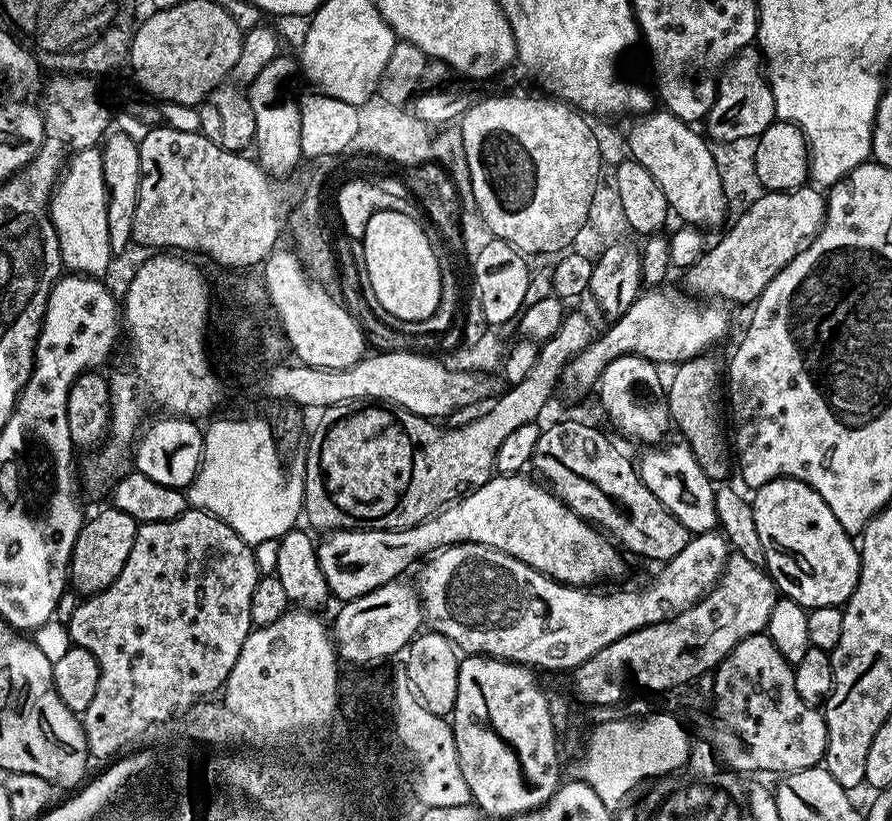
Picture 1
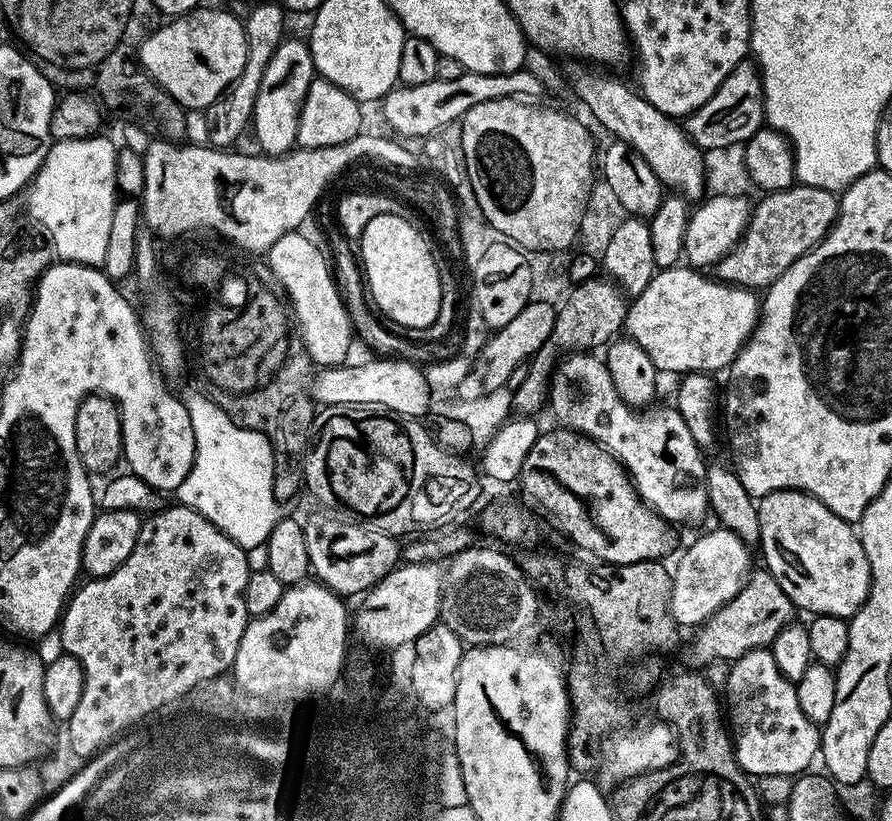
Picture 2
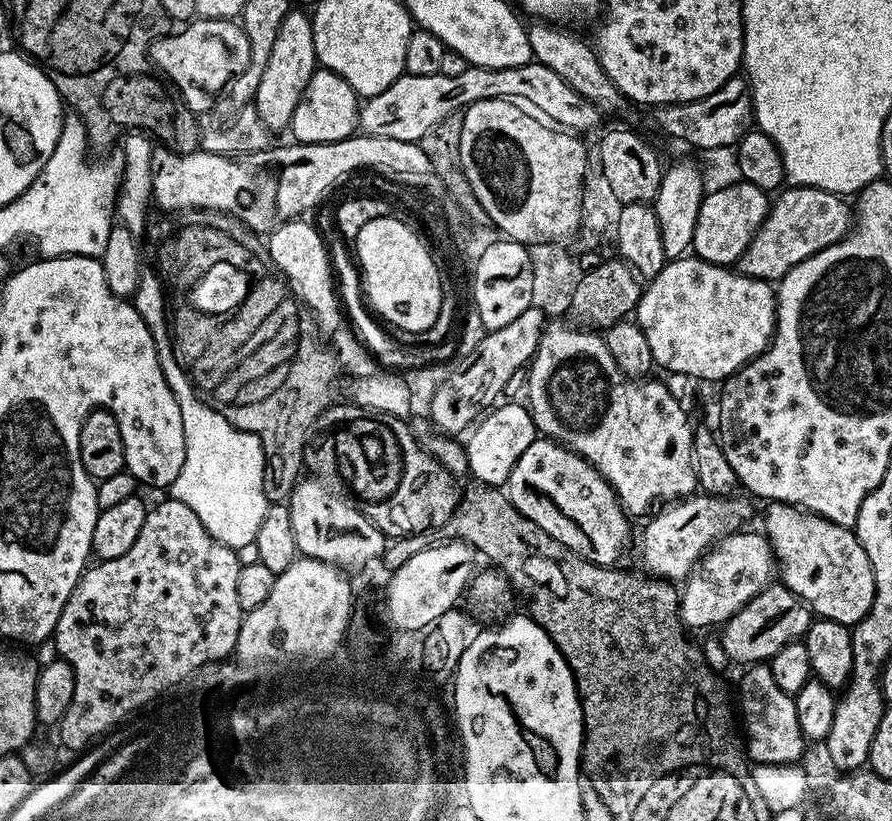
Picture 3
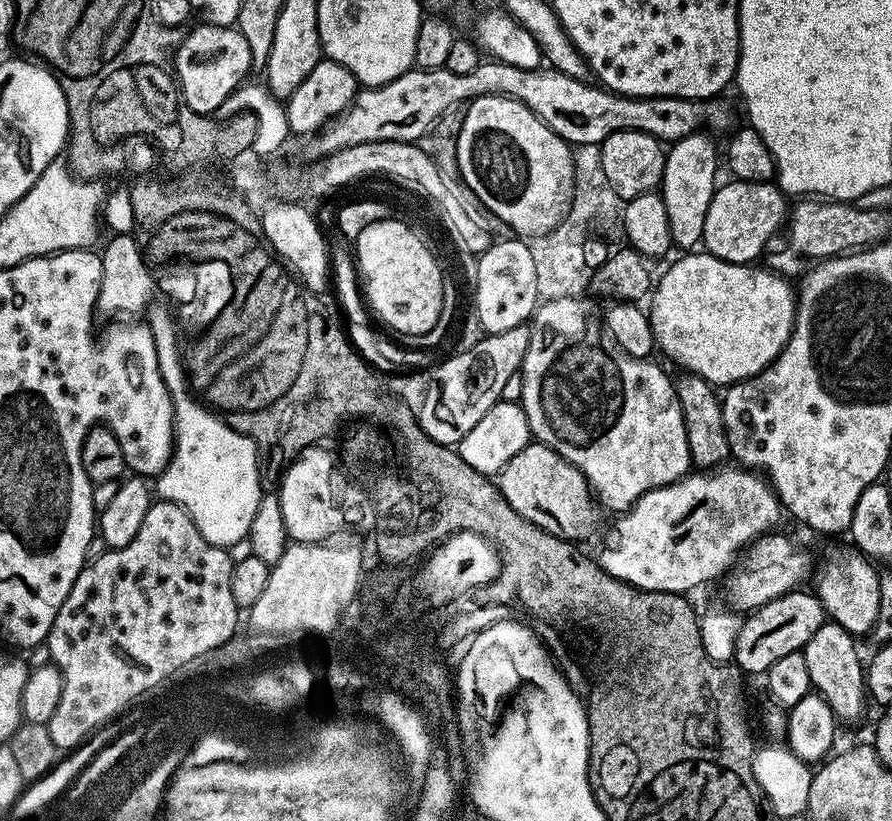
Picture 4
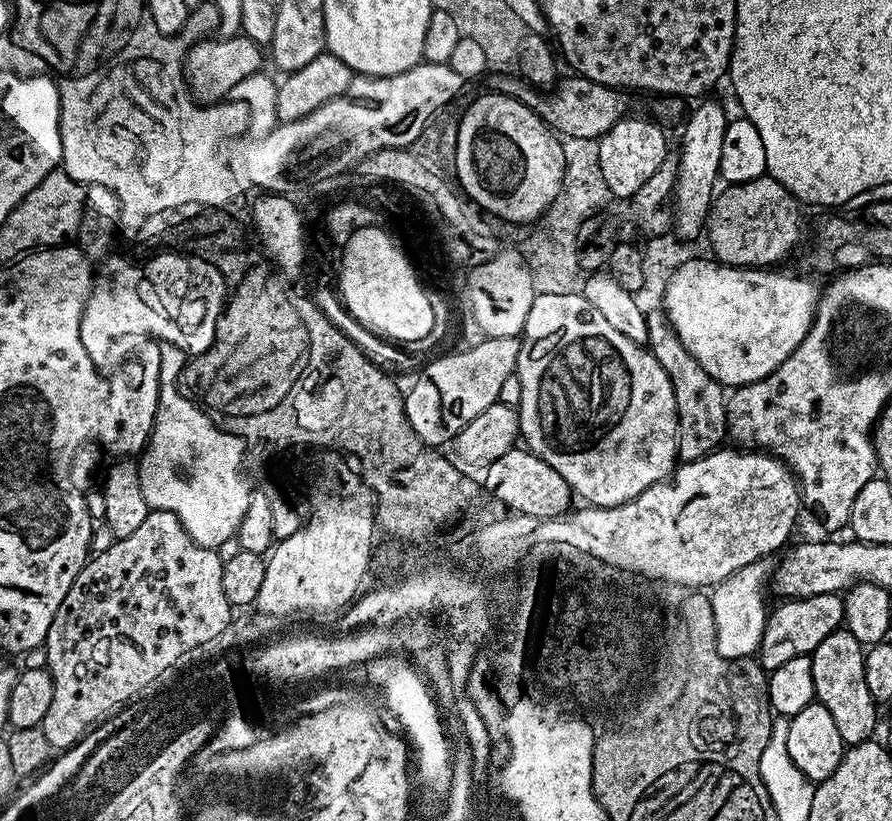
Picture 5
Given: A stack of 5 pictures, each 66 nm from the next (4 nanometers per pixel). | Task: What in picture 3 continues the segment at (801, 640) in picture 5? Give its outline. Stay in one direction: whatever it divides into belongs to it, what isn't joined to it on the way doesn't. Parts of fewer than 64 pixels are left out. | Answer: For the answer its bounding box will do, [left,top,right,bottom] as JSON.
[722,582,814,666]

